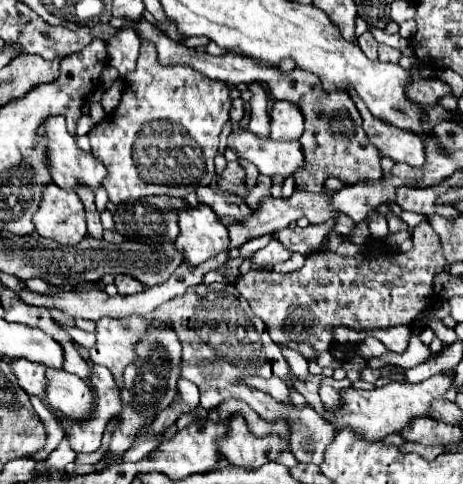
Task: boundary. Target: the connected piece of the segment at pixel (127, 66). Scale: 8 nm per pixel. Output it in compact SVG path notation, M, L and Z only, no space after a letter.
M124 27L114 37L110 37L106 41L106 47L108 47L108 65L112 65L120 75L126 75L130 69L134 69L140 41L132 27Z

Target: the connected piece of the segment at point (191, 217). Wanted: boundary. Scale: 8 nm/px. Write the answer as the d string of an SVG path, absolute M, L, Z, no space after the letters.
M200 203L198 207L180 209L178 227L180 233L176 237L176 247L184 253L190 265L204 263L220 251L226 251L230 245L228 229L208 205Z

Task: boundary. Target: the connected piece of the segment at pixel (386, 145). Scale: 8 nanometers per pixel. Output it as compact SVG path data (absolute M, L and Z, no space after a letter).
M350 91L350 95L356 101L356 107L364 119L366 135L382 155L394 159L396 163L424 165L424 141L420 135L408 129L398 129L386 121L380 121L362 105L362 101L358 101L354 91Z

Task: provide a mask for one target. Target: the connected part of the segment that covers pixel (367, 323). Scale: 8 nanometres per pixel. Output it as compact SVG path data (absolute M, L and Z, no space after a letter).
M428 221L416 225L412 233L414 249L410 249L408 253L390 247L386 247L385 250L384 243L366 251L362 259L340 257L332 251L318 251L306 255L304 267L294 273L274 277L272 273L250 271L246 275L240 275L234 287L240 291L242 297L246 297L254 315L258 315L266 323L268 333L276 345L286 345L290 349L300 351L306 359L312 359L318 353L328 351L332 347L332 329L336 325L344 325L354 331L374 331L388 329L394 325L412 325L412 321L422 311L426 311L438 301L434 293L434 277L446 267L442 247L438 245L438 235L432 231Z

